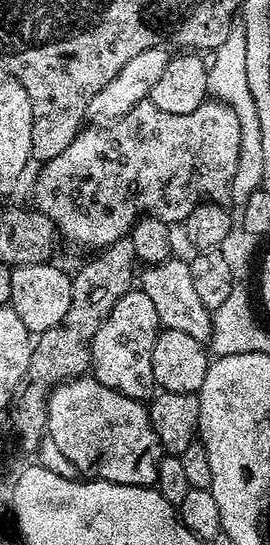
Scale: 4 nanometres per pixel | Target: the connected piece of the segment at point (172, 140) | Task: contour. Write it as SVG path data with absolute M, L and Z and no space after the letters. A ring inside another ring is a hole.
M148 99L140 101L135 107L131 107L131 111L127 111L127 115L118 117L116 121L106 124L105 129L89 129L82 128L77 134L77 138L71 143L71 147L67 147L67 151L62 151L60 155L55 155L55 159L44 162L40 166L41 169L37 173L37 178L33 181L33 201L38 213L45 214L50 221L57 227L57 231L62 242L70 241L73 245L86 245L87 248L93 249L89 251L100 251L108 246L114 245L115 242L122 240L132 230L133 224L137 222L137 218L142 215L150 217L159 217L163 221L170 223L184 223L187 215L191 215L191 211L199 203L199 199L208 189L221 189L230 184L237 170L239 155L239 121L235 119L235 113L220 101L216 99L206 100L200 109L191 111L187 115L171 115L171 111L159 111L159 107L155 107L155 103L151 103Z

